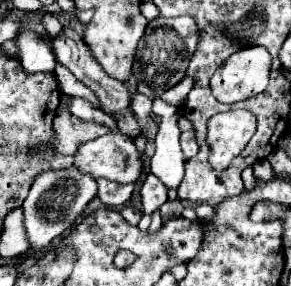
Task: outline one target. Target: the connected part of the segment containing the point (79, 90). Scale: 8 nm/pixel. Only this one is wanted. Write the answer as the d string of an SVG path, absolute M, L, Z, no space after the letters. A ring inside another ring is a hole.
M61 64L55 68L56 78L62 93L67 95L83 97L92 103L97 109L100 109L100 103L95 94Z

